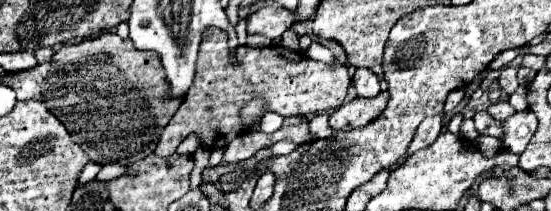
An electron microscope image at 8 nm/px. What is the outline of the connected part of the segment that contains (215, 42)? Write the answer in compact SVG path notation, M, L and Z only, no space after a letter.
M208 26L202 32L194 82L184 98L184 104L162 132L162 138L154 154L164 158L172 156L178 144L190 134L196 134L200 138L200 144L208 150L226 148L234 138L246 132L242 120L236 116L240 114L246 102L258 96L264 98L264 102L268 104L268 112L276 112L284 118L294 114L310 114L310 116L322 114L336 110L344 104L350 76L348 68L342 66L340 62L334 62L330 66L326 62L316 62L300 52L282 46L268 46L258 50L240 46L236 52L240 66L232 66L228 60L226 42L228 34L224 30Z

